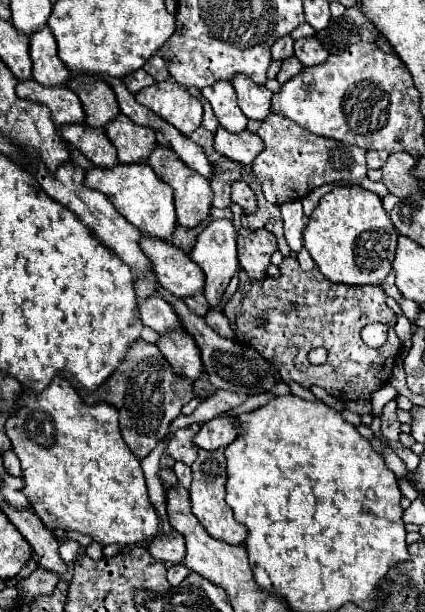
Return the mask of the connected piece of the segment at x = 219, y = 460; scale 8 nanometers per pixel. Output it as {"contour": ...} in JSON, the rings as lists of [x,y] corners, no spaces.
{"contour":[[[224,448],[218,450],[200,450],[196,462],[190,466],[194,480],[190,486],[190,502],[192,502],[192,512],[200,520],[200,524],[208,530],[212,538],[224,540],[228,544],[242,544],[246,538],[246,528],[234,520],[232,508],[226,504],[226,456]]]}

